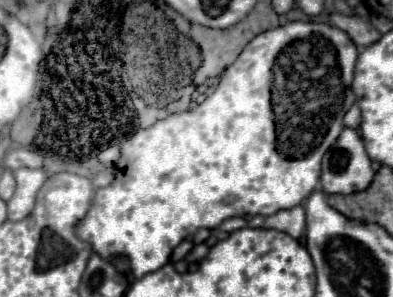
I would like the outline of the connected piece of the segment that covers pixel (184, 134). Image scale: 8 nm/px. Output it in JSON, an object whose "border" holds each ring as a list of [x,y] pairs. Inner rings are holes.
{"border":[[[288,22],[284,26],[278,26],[274,30],[266,30],[266,32],[258,34],[242,50],[242,54],[236,58],[236,62],[232,66],[228,66],[228,70],[226,70],[224,78],[218,82],[216,90],[202,104],[198,104],[194,110],[178,112],[178,114],[172,114],[164,120],[158,120],[154,126],[150,126],[146,130],[136,130],[134,136],[130,136],[120,146],[122,154],[120,154],[120,160],[116,162],[116,170],[114,170],[116,174],[114,174],[112,184],[96,190],[88,214],[84,216],[84,220],[80,220],[80,224],[76,224],[76,234],[82,240],[86,240],[88,244],[92,244],[92,250],[96,254],[104,256],[104,260],[112,260],[114,256],[130,258],[134,278],[142,278],[144,274],[162,268],[170,260],[172,250],[184,238],[192,236],[200,228],[216,228],[226,218],[234,218],[234,216],[256,216],[256,214],[270,216],[282,208],[292,208],[292,206],[300,204],[316,188],[316,184],[320,180],[320,160],[322,160],[324,152],[336,142],[338,134],[344,128],[342,118],[348,112],[348,108],[356,102],[356,96],[352,92],[356,58],[358,58],[358,50],[356,50],[354,42],[348,38],[348,34],[334,28],[334,26],[326,26],[326,24]]]}

